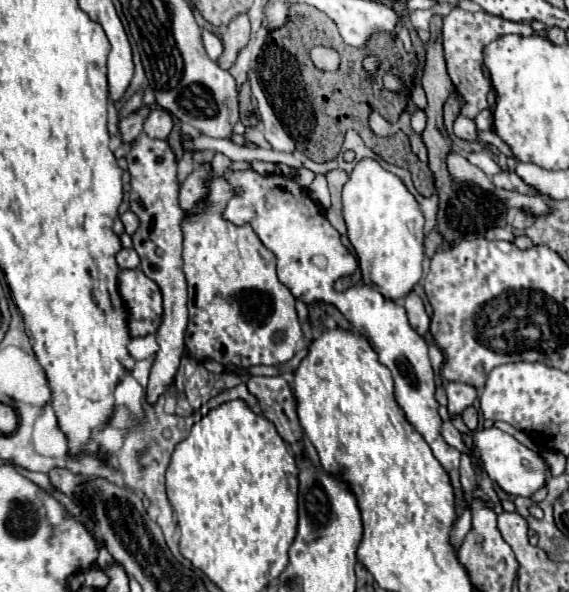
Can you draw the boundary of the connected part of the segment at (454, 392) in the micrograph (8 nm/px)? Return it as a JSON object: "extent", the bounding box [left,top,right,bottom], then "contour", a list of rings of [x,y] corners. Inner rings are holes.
{"extent":[446,382,476,418],"contour":[[[448,382],[446,394],[448,394],[448,412],[452,418],[460,416],[464,408],[470,408],[476,400],[476,388],[462,382]]]}

